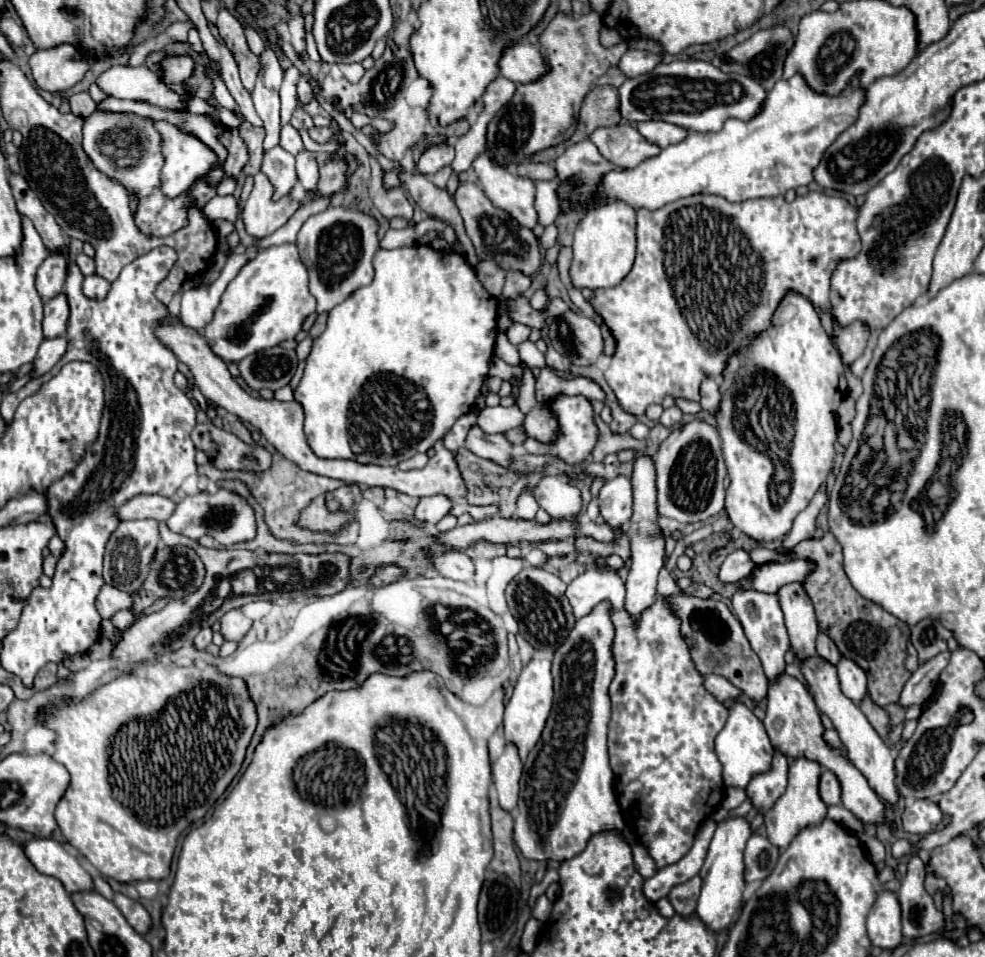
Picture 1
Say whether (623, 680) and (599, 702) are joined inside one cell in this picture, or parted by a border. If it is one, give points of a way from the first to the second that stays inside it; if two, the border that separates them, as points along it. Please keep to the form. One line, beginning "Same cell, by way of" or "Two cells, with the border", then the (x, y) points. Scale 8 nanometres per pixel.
Two cells, with the border (615, 610), (612, 616), (615, 625), (615, 639), (613, 642), (615, 675), (609, 688), (612, 708), (607, 734), (609, 762), (614, 772), (615, 780)

